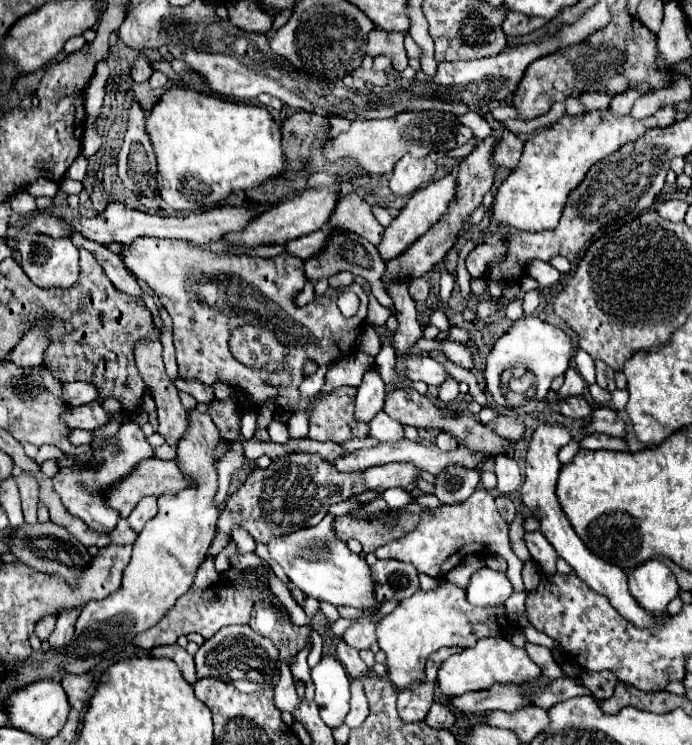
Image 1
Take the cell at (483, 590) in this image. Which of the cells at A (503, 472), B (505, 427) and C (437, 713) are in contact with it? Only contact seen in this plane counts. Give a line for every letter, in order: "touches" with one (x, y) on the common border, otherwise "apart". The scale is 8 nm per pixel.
A: apart
B: apart
C: apart

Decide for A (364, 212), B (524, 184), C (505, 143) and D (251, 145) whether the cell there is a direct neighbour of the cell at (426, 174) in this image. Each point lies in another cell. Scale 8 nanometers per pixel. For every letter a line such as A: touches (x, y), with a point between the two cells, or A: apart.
A: apart
B: apart
C: apart
D: apart

